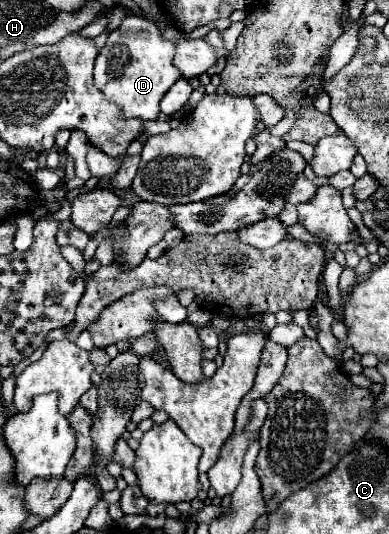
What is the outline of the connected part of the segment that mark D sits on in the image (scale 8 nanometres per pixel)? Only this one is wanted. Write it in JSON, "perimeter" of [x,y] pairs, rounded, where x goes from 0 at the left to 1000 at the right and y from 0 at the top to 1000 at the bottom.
{"perimeter":[[[324,30],[314,45],[278,64],[272,86],[247,109],[242,161],[272,180],[278,191],[308,202],[314,221],[401,225],[411,213],[411,187],[463,146],[452,124],[442,120],[447,94],[452,86],[411,67],[391,37]]]}

